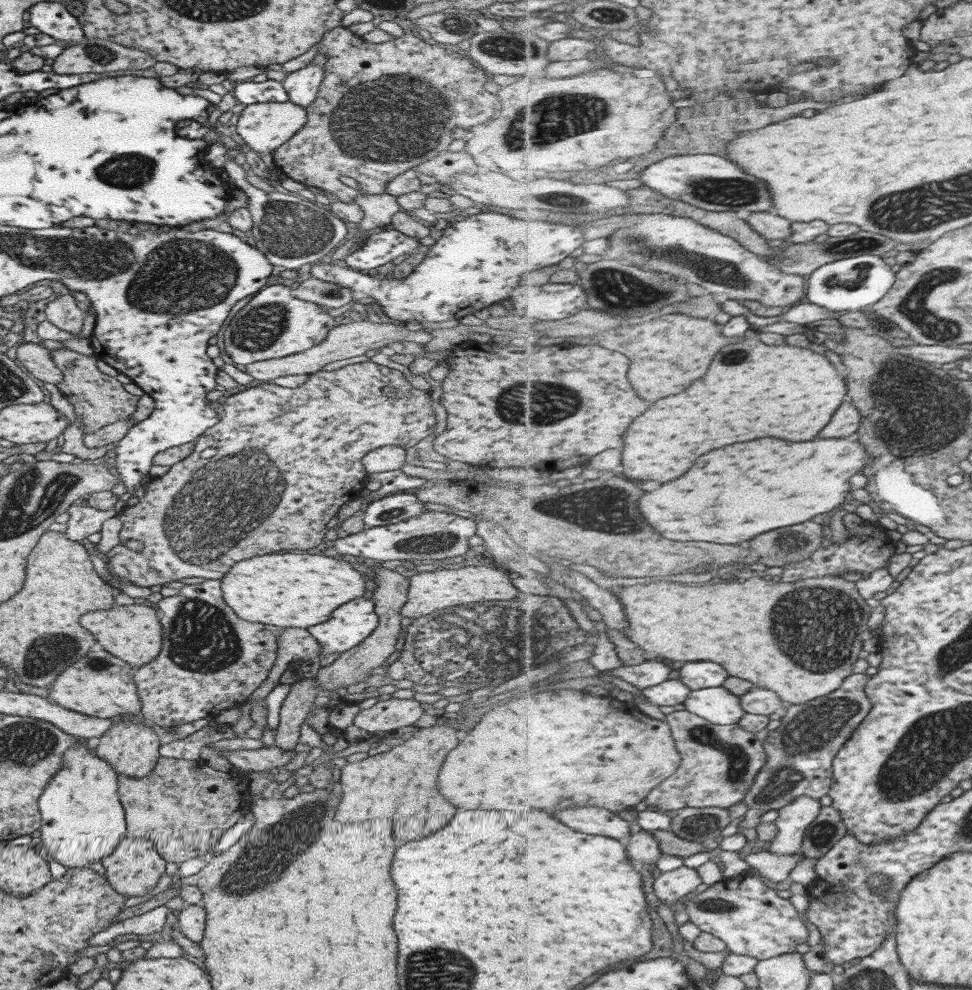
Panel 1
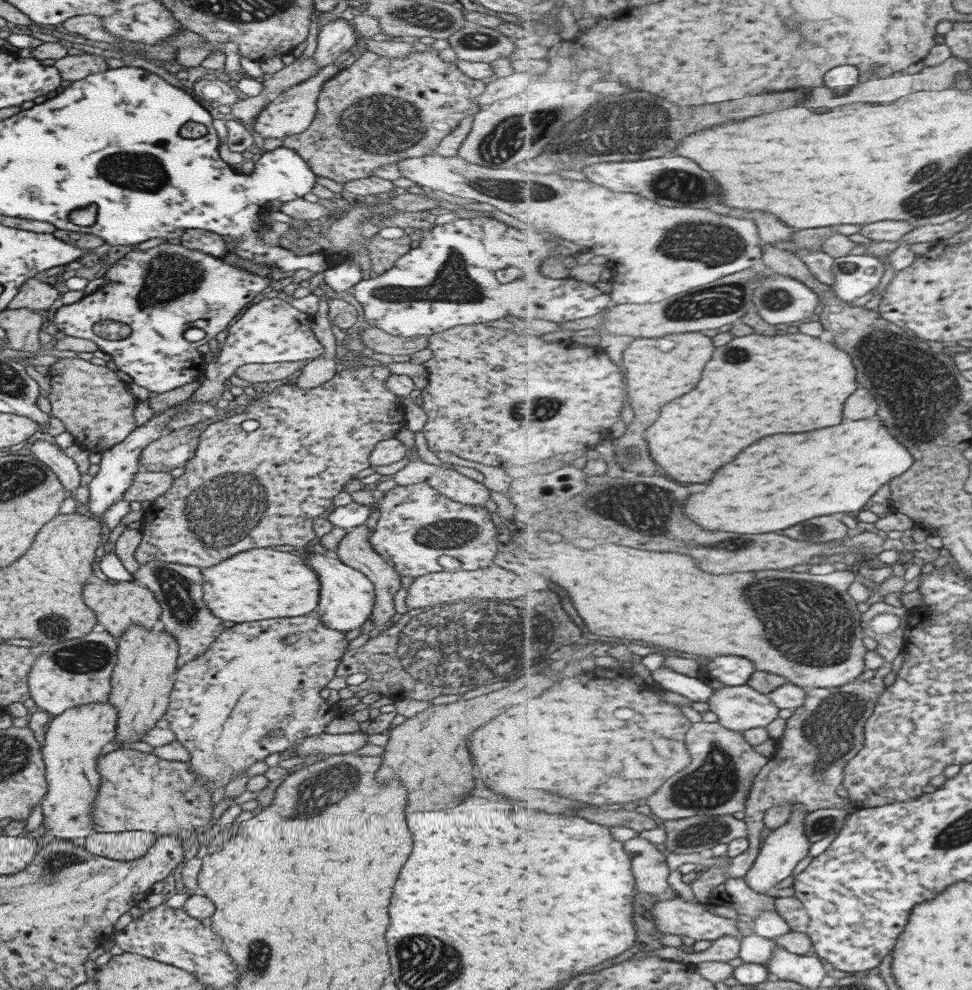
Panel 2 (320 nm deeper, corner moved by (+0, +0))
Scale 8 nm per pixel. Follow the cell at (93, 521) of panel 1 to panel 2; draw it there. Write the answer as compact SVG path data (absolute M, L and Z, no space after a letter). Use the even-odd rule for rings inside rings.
M44 434L33 437L29 443L31 443L29 446L31 454L56 474L61 486L66 490L67 497L73 497L80 478L73 459L69 458Z

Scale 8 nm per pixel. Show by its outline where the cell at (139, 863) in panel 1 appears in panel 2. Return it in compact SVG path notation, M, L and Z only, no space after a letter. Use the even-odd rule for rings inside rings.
M147 831L92 832L81 843L88 853L116 861L130 861L143 856L156 837L155 833Z

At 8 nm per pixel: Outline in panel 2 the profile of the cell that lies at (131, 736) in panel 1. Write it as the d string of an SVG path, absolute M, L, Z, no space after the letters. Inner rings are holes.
M133 623L120 634L116 642L116 664L112 669L107 700L107 704L111 704L117 712L113 742L127 744L142 741L144 732L155 727L155 721L162 718L173 688L177 656L175 638L159 626L148 629Z

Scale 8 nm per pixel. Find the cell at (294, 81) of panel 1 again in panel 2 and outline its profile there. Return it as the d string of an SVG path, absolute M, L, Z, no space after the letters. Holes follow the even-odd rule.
M346 15L327 22L318 31L317 45L313 54L316 65L322 68L338 62L346 56L347 50L355 44L355 40L353 29L347 25Z

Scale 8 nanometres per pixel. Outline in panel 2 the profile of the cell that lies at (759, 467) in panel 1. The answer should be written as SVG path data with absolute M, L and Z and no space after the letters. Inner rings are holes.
M879 418L855 422L847 420L839 426L805 434L775 434L755 442L755 446L743 450L735 462L723 466L723 470L715 474L715 482L711 482L705 492L693 494L689 498L685 504L685 514L707 530L725 530L737 534L777 532L825 514L859 512L866 508L865 504L873 498L873 494L879 492L881 486L909 472L915 462L916 458L907 450L905 443L899 442Z

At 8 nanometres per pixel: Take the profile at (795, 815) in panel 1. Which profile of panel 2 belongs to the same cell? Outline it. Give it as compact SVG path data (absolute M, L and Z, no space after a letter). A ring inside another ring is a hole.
M805 809L793 811L792 817L783 826L773 830L766 838L755 864L744 876L753 890L764 895L777 896L779 882L789 878L795 872L797 864L809 854L812 842L806 837L804 829L807 814Z

